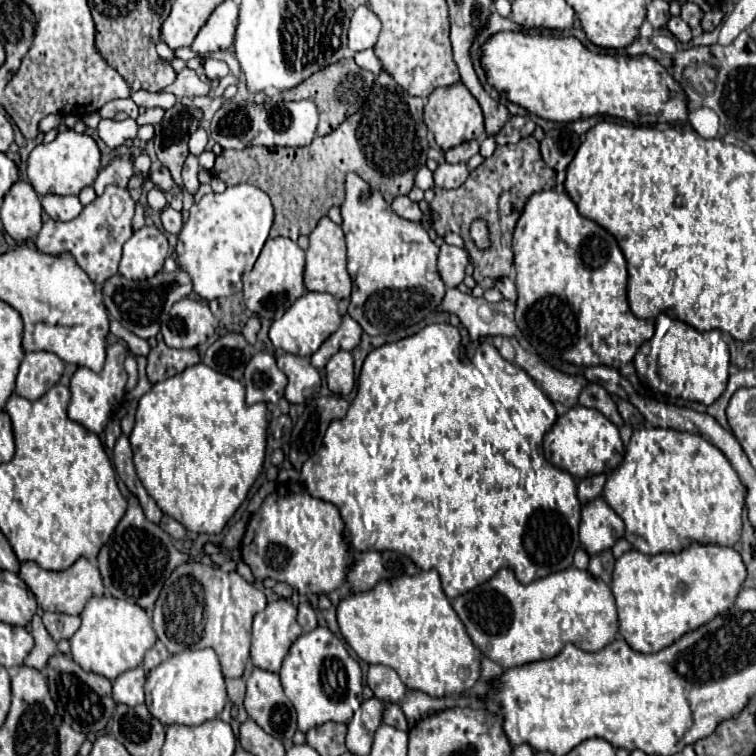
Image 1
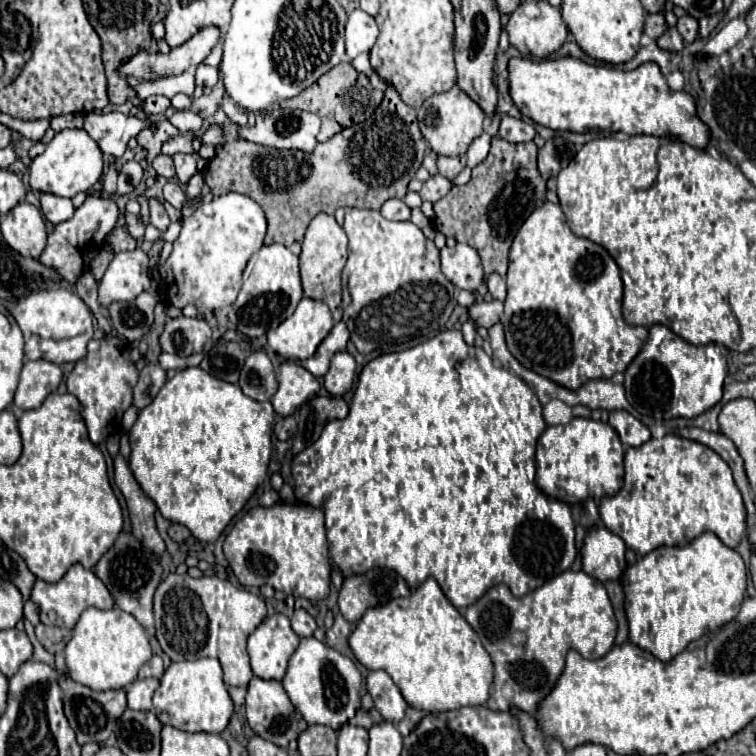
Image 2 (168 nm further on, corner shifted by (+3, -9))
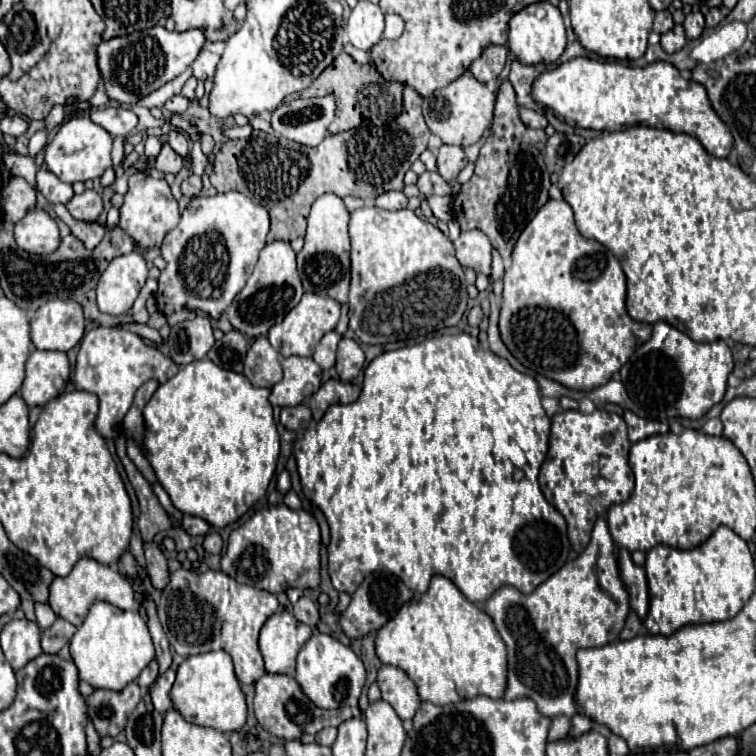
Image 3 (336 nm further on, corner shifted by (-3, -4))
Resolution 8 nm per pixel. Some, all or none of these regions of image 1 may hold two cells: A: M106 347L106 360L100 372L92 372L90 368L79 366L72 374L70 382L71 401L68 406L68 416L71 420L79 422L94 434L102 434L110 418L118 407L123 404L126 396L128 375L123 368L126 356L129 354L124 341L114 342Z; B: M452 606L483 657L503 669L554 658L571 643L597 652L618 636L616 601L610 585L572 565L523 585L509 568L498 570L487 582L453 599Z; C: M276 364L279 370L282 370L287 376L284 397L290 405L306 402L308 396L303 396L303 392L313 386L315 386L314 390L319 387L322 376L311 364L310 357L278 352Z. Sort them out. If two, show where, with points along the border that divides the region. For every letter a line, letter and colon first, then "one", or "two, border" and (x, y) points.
A: one
B: one
C: one

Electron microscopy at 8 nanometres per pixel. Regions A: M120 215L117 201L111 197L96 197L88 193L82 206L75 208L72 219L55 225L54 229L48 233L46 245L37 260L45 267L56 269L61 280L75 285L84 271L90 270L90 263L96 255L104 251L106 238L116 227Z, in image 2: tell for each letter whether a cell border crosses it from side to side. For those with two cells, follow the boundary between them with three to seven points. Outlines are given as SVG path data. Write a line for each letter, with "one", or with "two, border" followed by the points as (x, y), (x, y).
A: one

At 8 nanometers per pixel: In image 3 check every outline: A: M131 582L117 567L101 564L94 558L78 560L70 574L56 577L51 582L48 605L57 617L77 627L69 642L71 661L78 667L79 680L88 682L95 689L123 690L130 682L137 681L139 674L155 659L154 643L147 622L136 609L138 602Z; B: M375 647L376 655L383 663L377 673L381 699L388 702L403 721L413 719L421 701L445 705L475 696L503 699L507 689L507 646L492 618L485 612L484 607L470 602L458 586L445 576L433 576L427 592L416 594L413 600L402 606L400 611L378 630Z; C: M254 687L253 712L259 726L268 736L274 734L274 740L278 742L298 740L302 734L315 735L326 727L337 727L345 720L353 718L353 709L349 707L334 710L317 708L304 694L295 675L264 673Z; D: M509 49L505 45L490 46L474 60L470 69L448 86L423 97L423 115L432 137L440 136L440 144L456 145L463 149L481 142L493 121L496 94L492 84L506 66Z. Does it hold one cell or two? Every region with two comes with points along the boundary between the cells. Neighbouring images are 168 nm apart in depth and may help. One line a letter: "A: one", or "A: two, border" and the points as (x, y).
A: two, border (136, 609), (124, 610), (107, 601), (97, 600), (88, 609), (79, 627)
B: two, border (383, 665), (391, 664), (399, 667), (415, 683), (421, 700)
C: one
D: two, border (468, 71), (480, 81), (491, 86)

